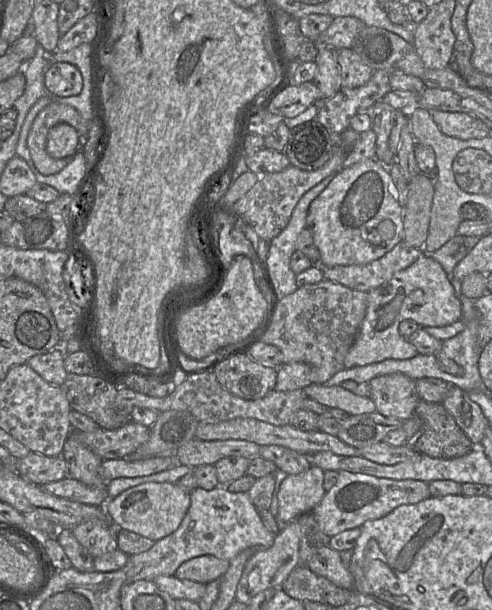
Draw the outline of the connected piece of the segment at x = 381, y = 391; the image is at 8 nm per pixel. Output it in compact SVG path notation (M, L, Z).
M402 373L373 378L370 381L371 399L376 411L387 417L407 420L420 402L416 392L416 380Z

